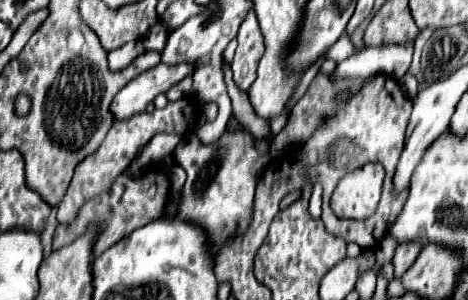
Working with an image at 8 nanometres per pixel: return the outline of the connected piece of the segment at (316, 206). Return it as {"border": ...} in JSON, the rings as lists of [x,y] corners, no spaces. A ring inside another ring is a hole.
{"border":[[[315,185],[313,187],[313,191],[311,191],[311,199],[309,199],[309,215],[311,217],[321,217],[322,213],[322,189],[319,185]]]}

